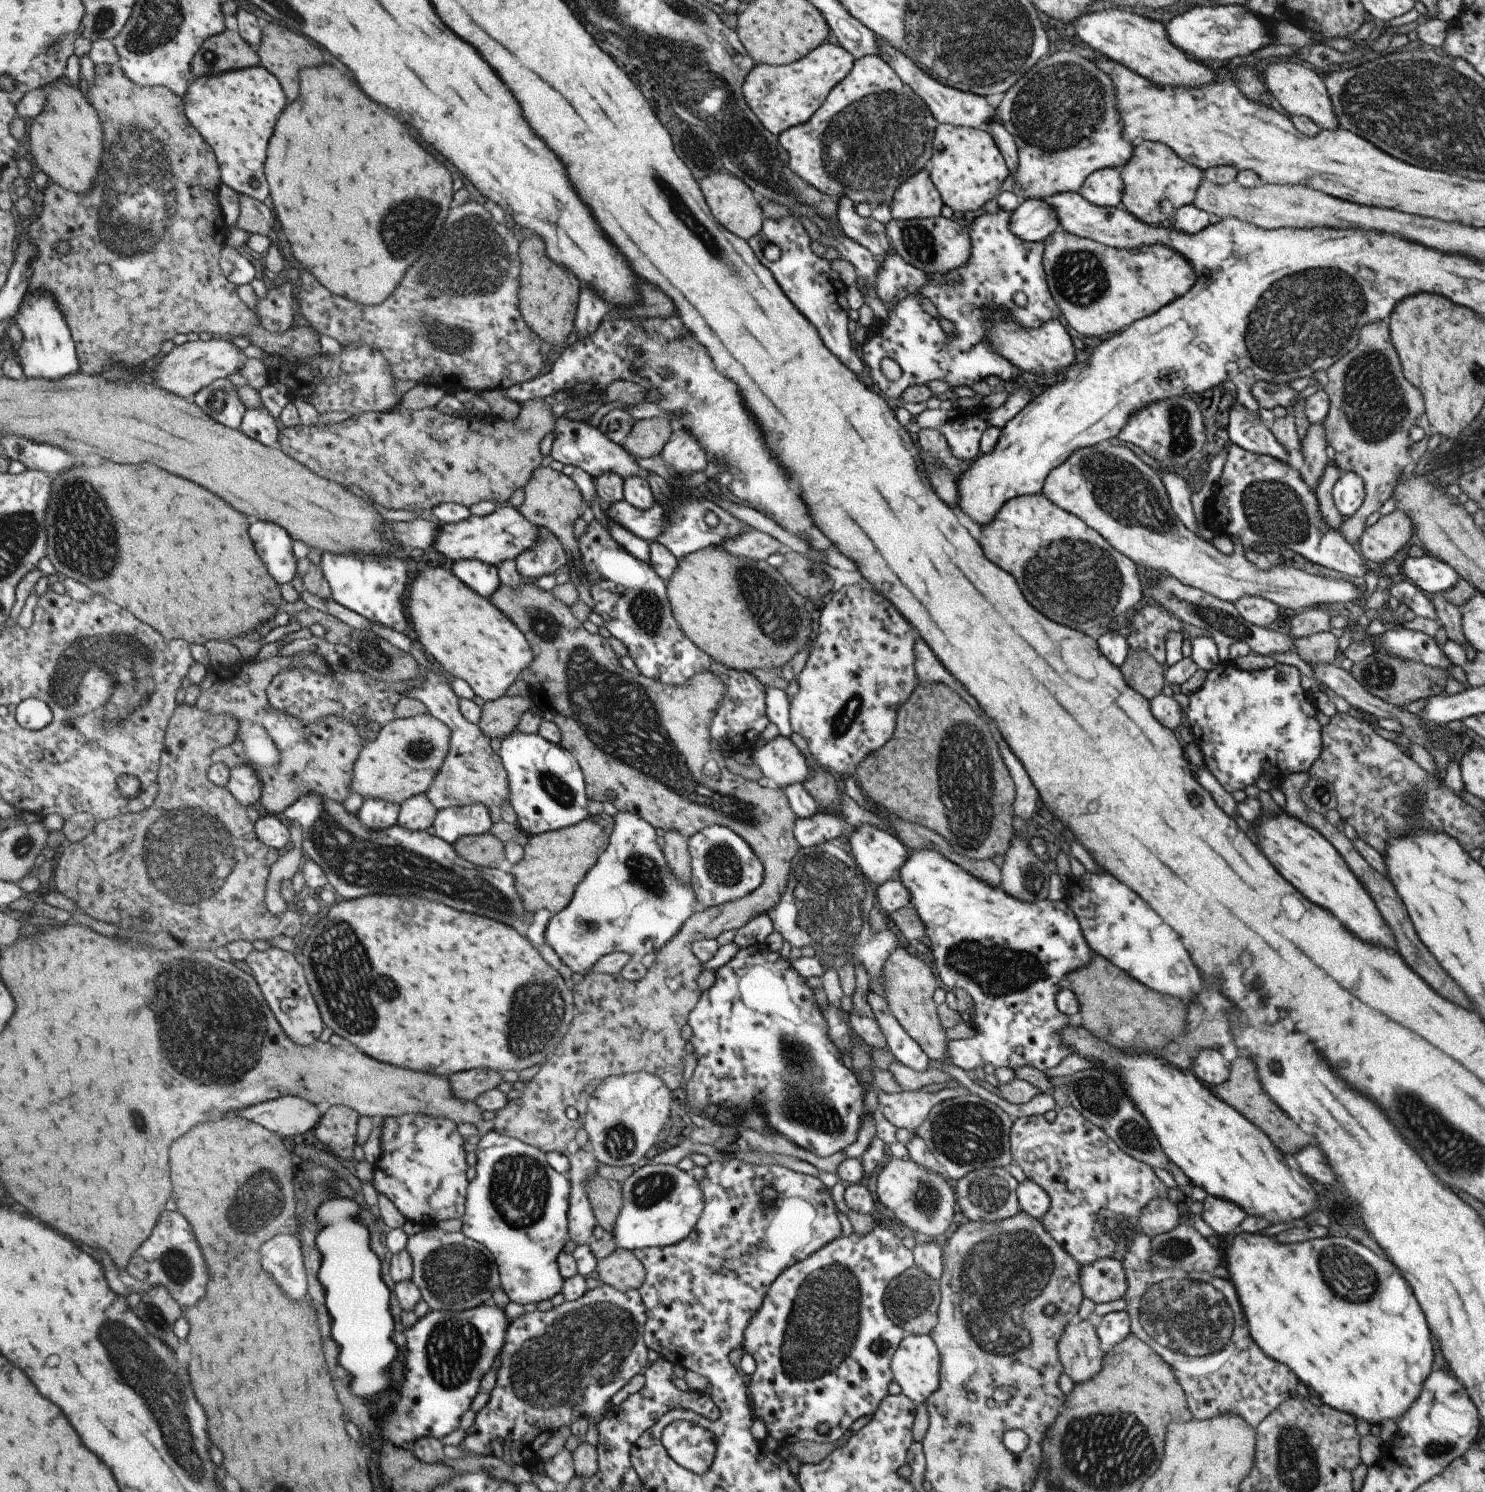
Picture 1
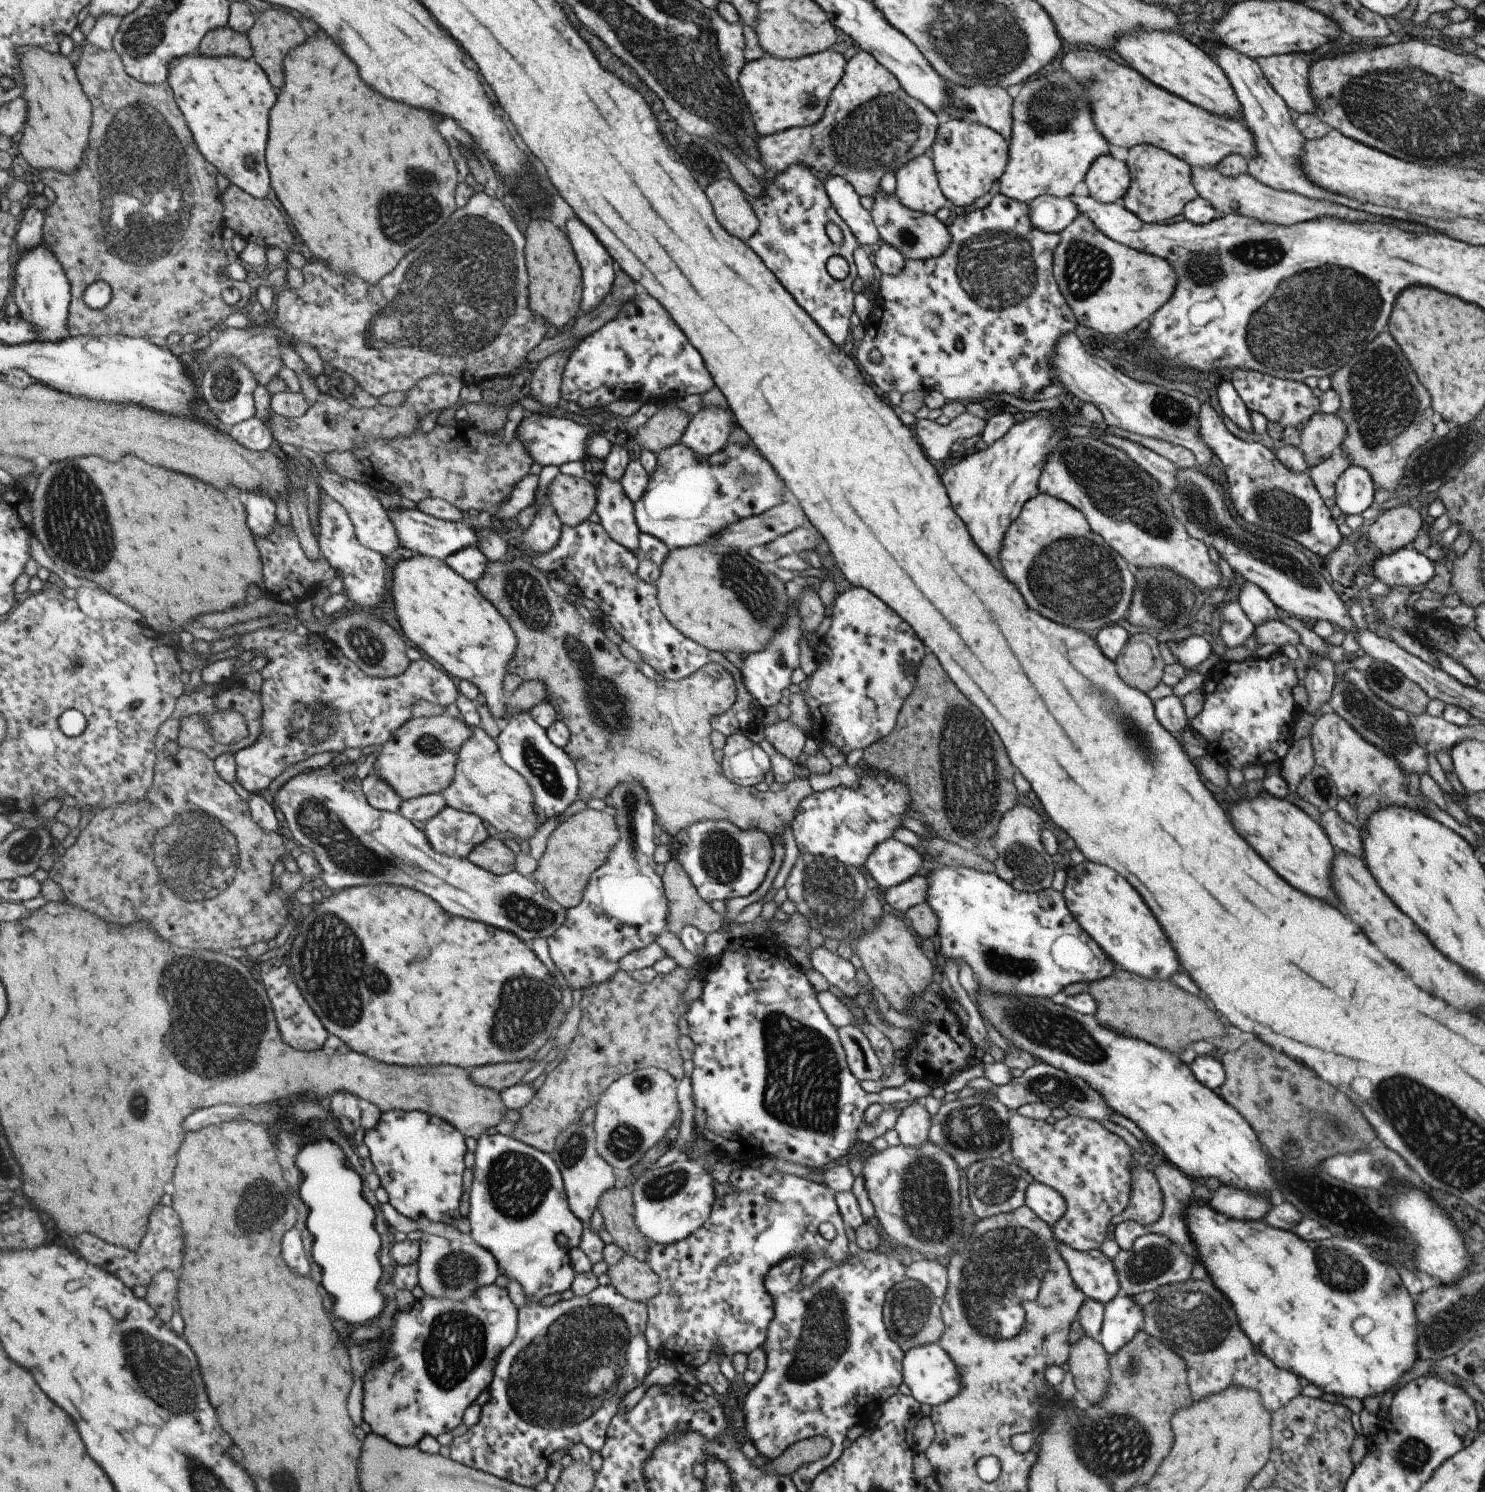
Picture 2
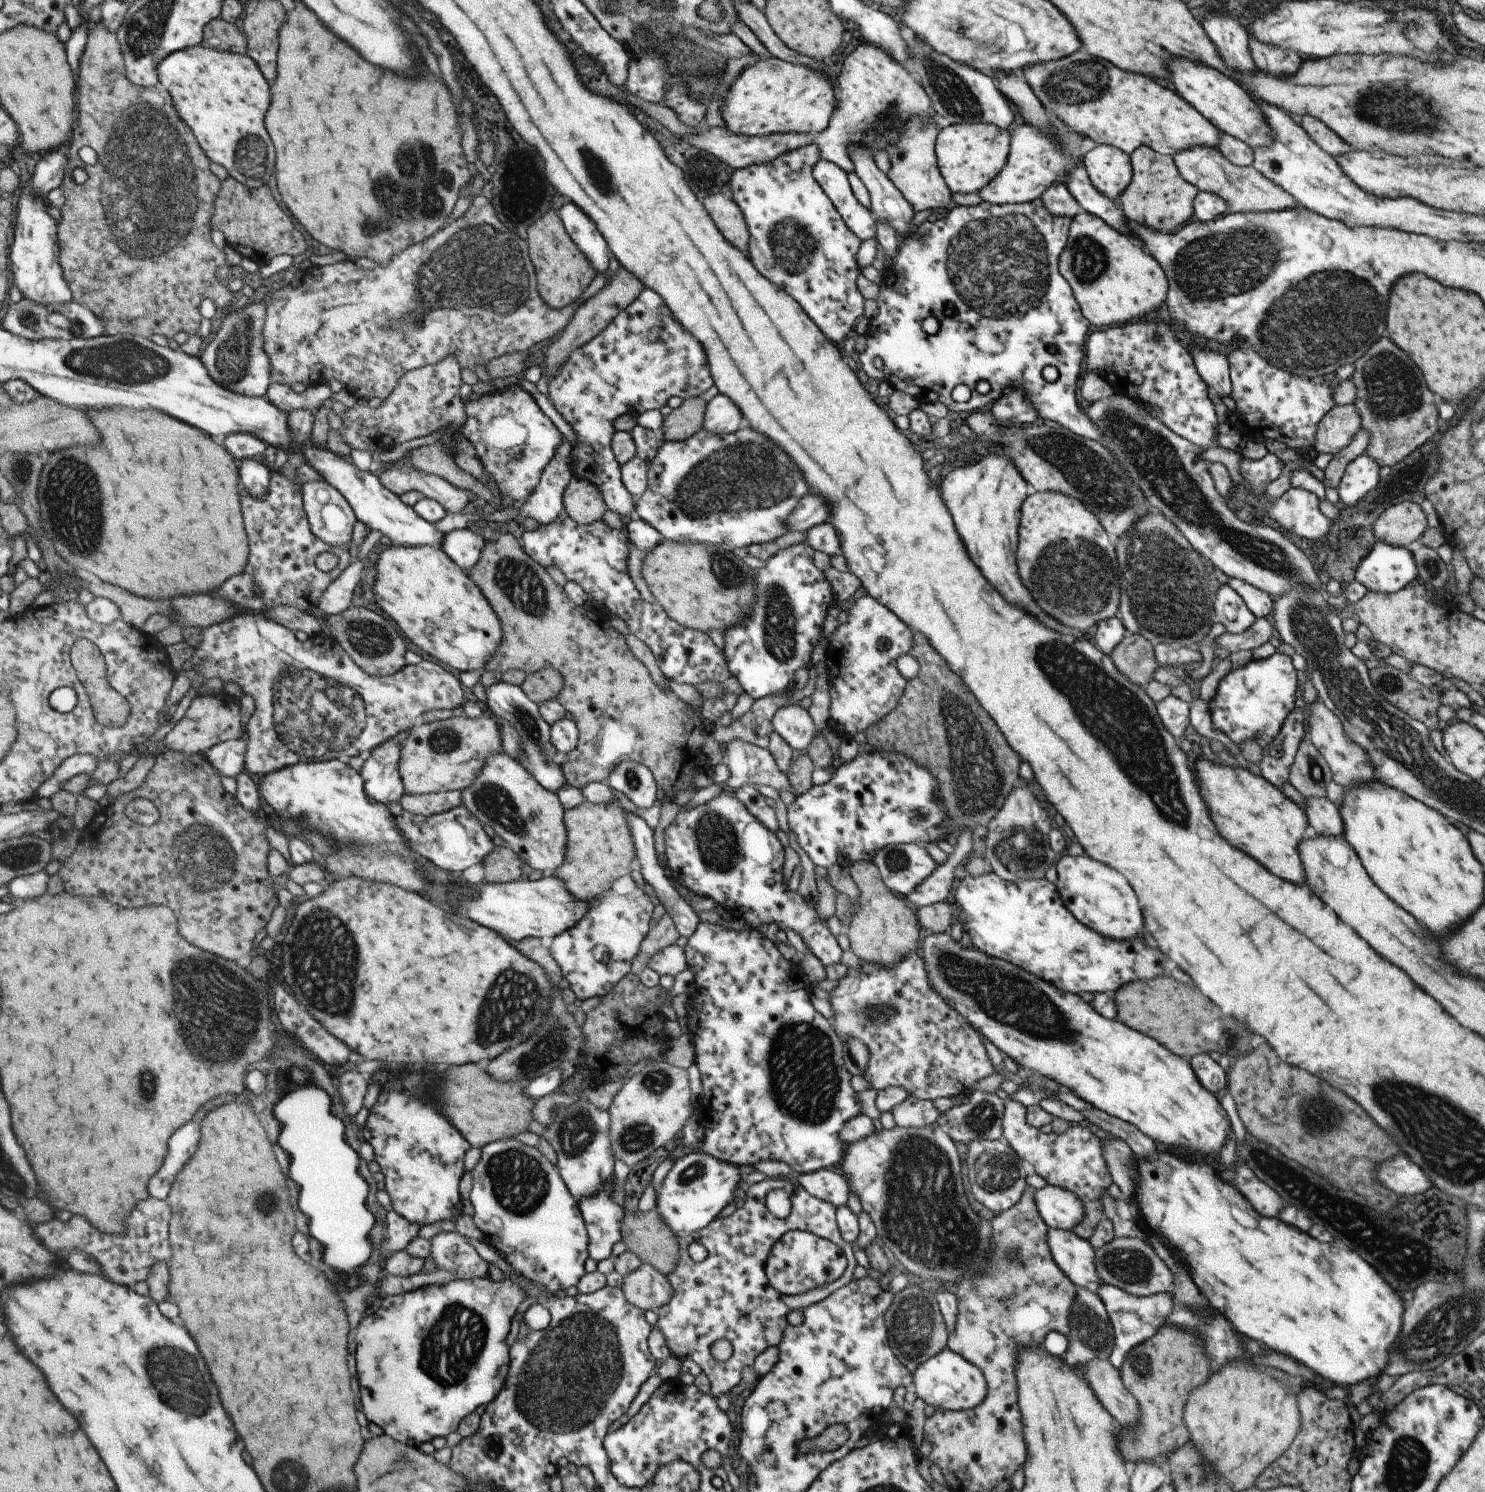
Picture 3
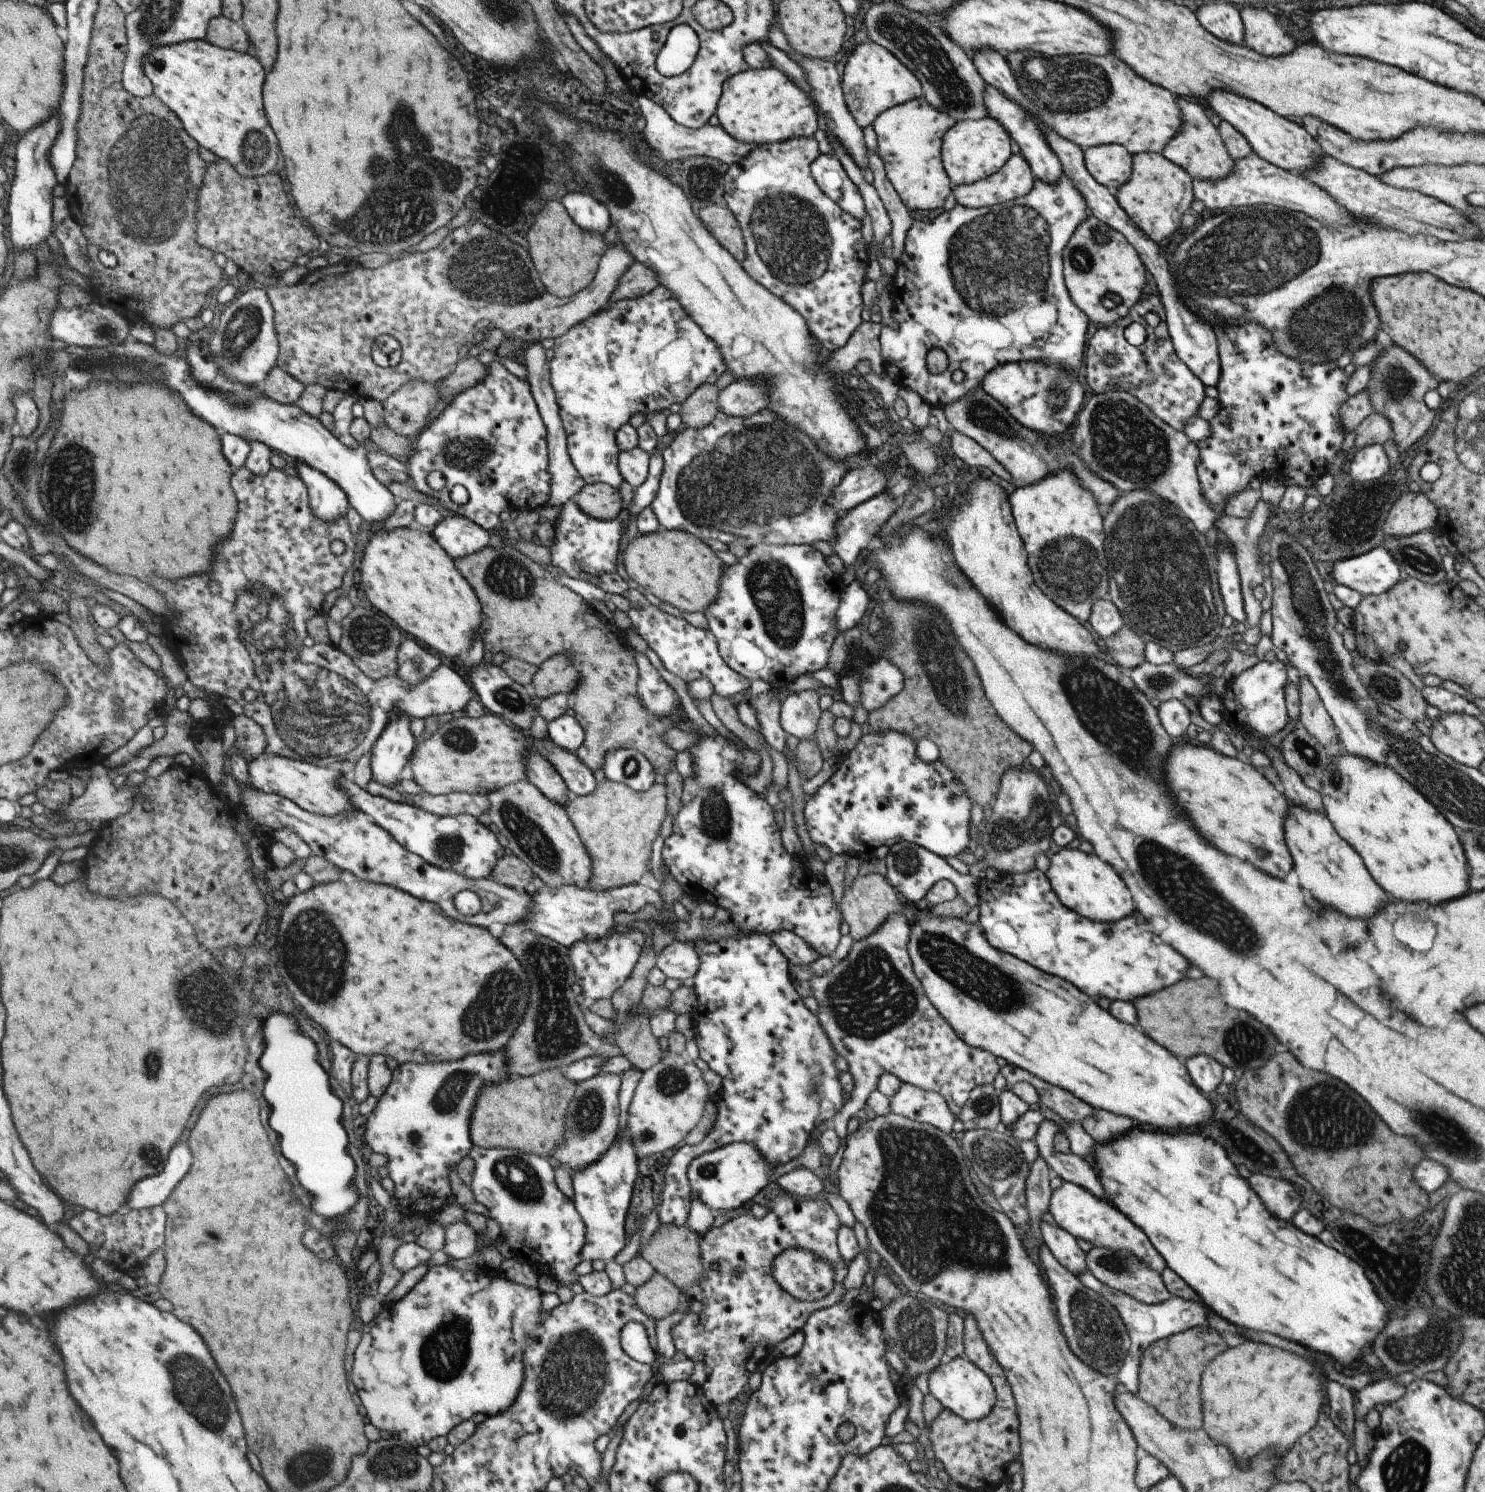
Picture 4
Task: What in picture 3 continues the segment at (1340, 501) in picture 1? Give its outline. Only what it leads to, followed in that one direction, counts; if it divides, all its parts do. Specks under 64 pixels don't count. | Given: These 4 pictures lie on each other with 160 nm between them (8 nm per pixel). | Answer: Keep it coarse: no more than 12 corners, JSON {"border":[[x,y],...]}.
{"border":[[1367,453],[1347,464],[1336,486],[1347,506],[1369,494],[1379,467]]}

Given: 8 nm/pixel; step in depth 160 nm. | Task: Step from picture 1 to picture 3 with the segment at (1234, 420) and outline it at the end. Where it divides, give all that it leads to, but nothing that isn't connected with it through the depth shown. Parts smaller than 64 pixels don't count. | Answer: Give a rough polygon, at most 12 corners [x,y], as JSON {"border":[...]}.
{"border":[[1189,347],[1195,370],[1220,397],[1231,385],[1226,356]]}

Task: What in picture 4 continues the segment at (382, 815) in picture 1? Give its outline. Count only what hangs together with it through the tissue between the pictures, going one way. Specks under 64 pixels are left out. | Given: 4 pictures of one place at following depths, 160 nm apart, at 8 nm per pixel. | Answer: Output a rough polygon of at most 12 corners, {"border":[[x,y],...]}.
{"border":[[395,711],[371,755],[373,780],[395,786],[416,744],[409,715]]}

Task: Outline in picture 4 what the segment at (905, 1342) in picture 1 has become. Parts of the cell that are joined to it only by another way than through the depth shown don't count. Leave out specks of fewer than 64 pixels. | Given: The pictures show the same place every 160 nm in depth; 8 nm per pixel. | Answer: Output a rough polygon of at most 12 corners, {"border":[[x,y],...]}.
{"border":[[963,1357],[939,1364],[928,1392],[962,1421],[987,1416],[989,1377]]}

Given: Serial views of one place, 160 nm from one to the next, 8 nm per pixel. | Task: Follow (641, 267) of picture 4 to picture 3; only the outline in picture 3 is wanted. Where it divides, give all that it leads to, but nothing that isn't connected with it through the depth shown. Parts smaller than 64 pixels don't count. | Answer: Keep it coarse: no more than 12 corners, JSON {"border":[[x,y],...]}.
{"border":[[625,268],[578,306],[543,362],[548,378],[643,286]]}

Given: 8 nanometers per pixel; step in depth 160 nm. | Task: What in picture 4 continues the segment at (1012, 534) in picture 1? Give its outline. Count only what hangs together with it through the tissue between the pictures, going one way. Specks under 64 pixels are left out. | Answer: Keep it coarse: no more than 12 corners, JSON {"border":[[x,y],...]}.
{"border":[[1069,469],[1008,503],[1033,582],[1085,622],[1109,592],[1102,517]]}

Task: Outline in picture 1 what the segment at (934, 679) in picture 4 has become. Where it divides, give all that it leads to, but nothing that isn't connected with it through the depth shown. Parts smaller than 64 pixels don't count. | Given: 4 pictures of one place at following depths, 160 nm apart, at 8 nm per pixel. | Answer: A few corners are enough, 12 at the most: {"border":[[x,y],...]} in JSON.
{"border":[[914,686],[857,763],[863,796],[969,859],[1003,854],[993,724]]}

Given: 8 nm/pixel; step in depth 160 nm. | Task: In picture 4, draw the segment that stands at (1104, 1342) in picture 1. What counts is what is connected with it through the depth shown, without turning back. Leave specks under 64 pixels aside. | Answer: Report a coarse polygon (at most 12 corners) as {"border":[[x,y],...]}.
{"border":[[1087,1269],[1077,1280],[1122,1318],[1130,1349],[1116,1372],[1137,1396],[1143,1351],[1156,1340],[1208,1324],[1208,1307],[1170,1296],[1148,1305]]}

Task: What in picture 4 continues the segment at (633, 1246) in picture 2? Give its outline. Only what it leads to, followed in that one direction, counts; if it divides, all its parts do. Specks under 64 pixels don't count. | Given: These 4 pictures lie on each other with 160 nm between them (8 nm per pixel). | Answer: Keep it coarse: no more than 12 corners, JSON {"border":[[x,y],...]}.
{"border":[[657,1230],[639,1256],[686,1289],[704,1279],[697,1234]]}

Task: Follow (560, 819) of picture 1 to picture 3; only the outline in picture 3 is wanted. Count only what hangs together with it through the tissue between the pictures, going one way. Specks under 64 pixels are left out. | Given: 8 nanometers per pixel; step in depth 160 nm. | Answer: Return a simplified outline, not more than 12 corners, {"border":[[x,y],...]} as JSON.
{"border":[[498,681],[485,707],[522,736],[519,760],[556,794],[565,780],[552,724],[522,686]]}

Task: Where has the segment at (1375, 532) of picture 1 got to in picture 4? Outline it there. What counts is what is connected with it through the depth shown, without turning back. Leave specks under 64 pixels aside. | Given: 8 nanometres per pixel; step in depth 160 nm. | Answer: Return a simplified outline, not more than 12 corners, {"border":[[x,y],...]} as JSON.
{"border":[[1421,491],[1401,493],[1386,512],[1384,536],[1436,526]]}

